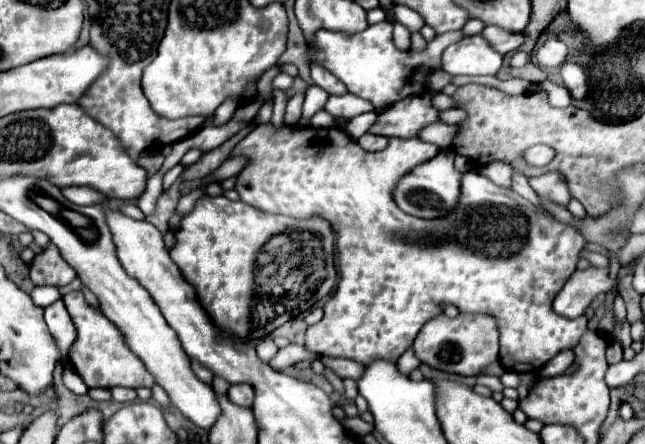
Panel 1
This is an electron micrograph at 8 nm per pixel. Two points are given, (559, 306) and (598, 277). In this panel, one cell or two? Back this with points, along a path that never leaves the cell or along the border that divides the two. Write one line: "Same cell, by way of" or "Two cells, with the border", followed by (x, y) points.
Same cell, by way of (562, 303)

